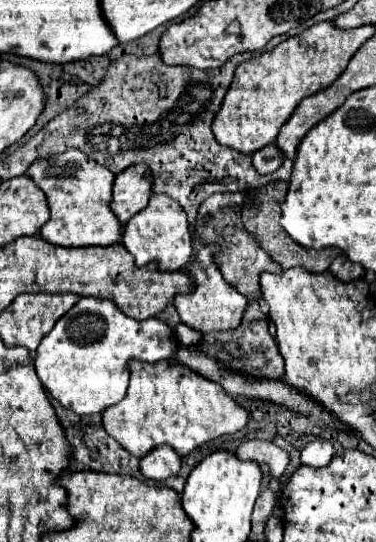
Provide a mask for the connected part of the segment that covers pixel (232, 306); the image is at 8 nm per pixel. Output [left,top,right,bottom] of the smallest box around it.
[174,243,248,333]

